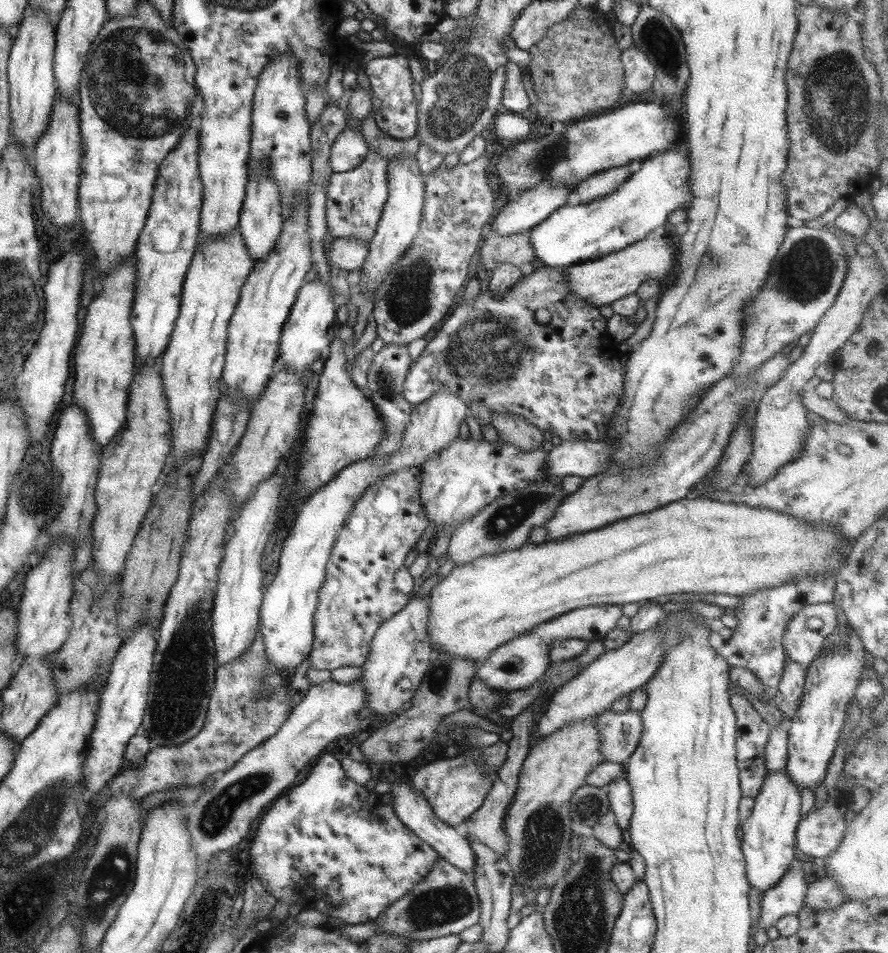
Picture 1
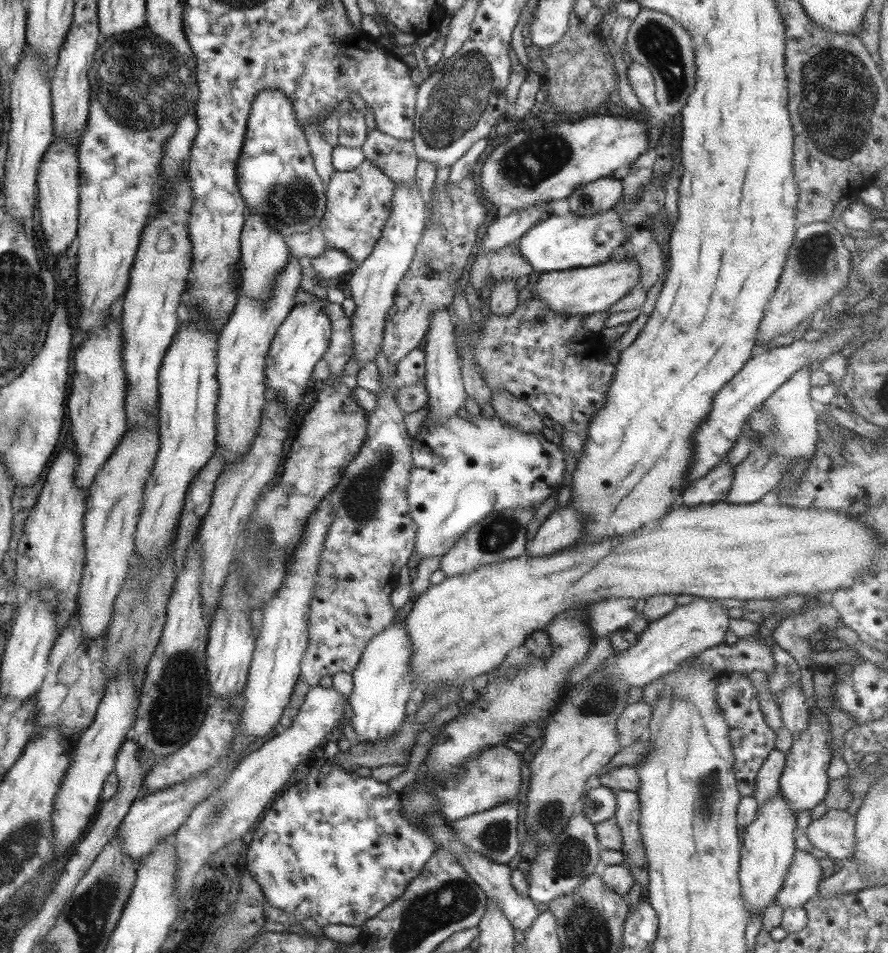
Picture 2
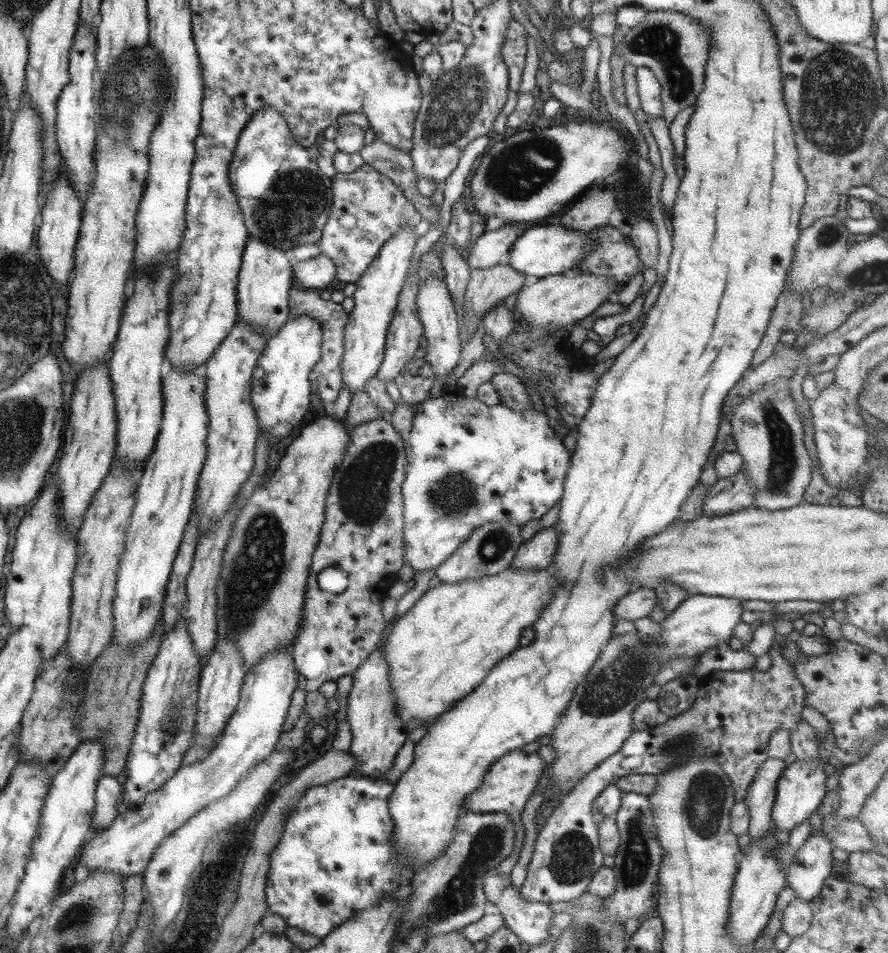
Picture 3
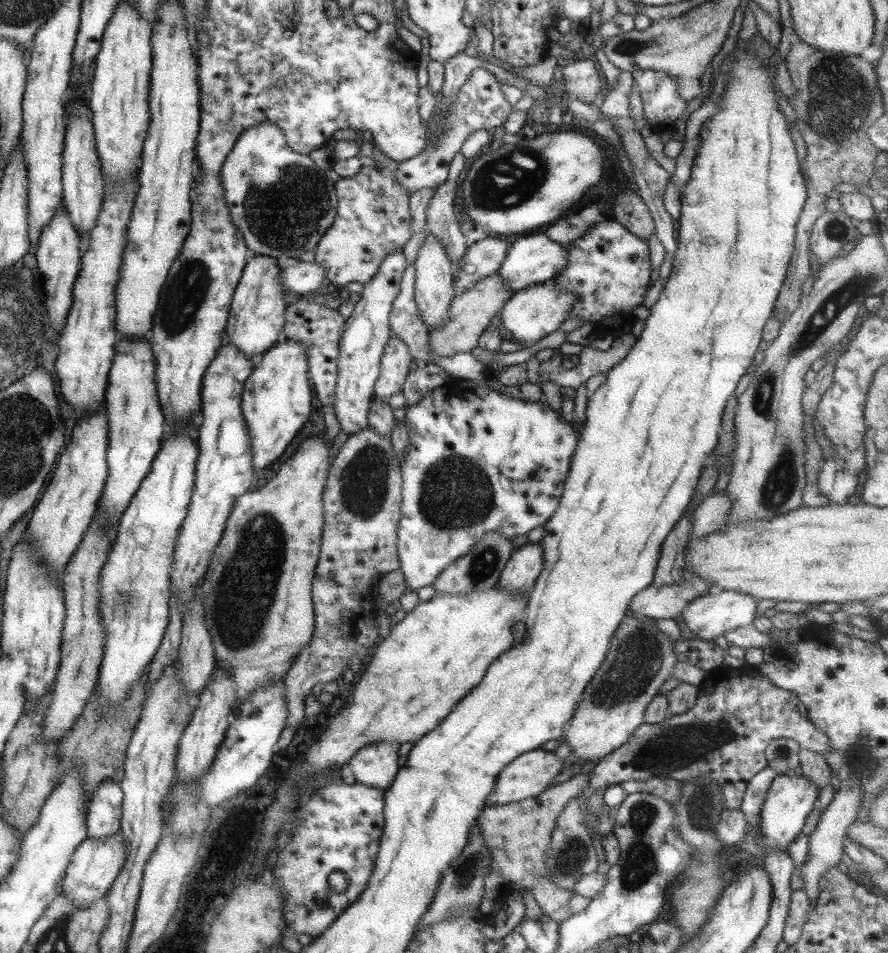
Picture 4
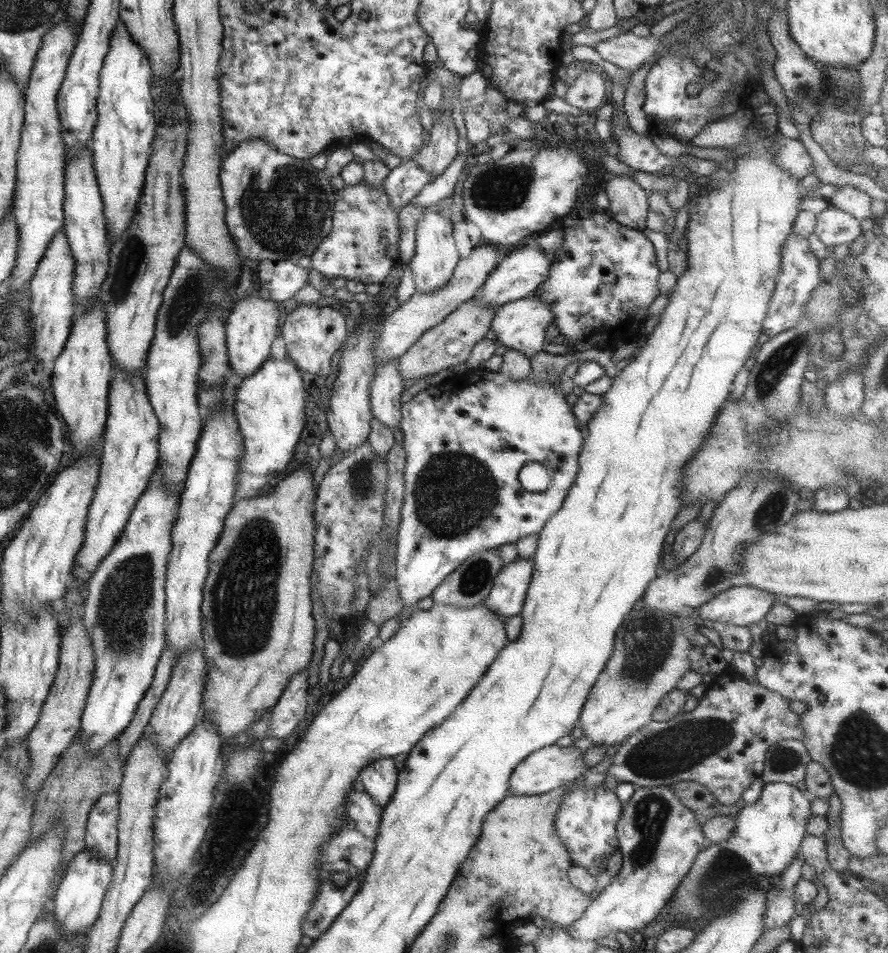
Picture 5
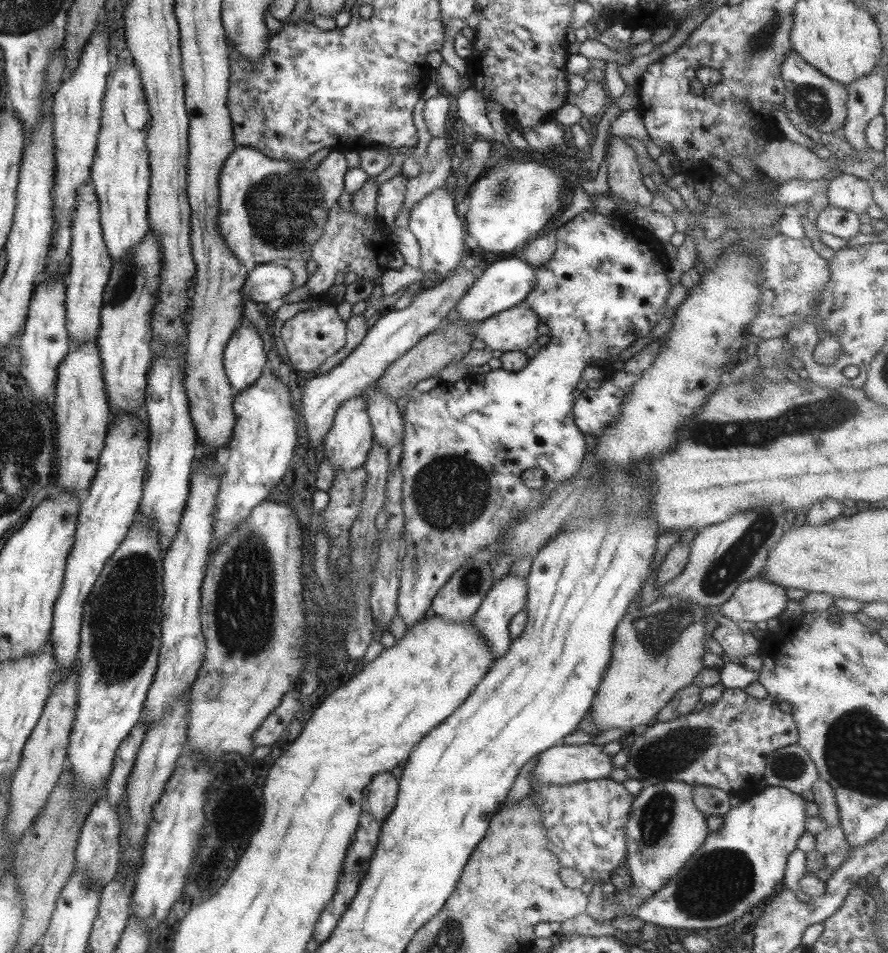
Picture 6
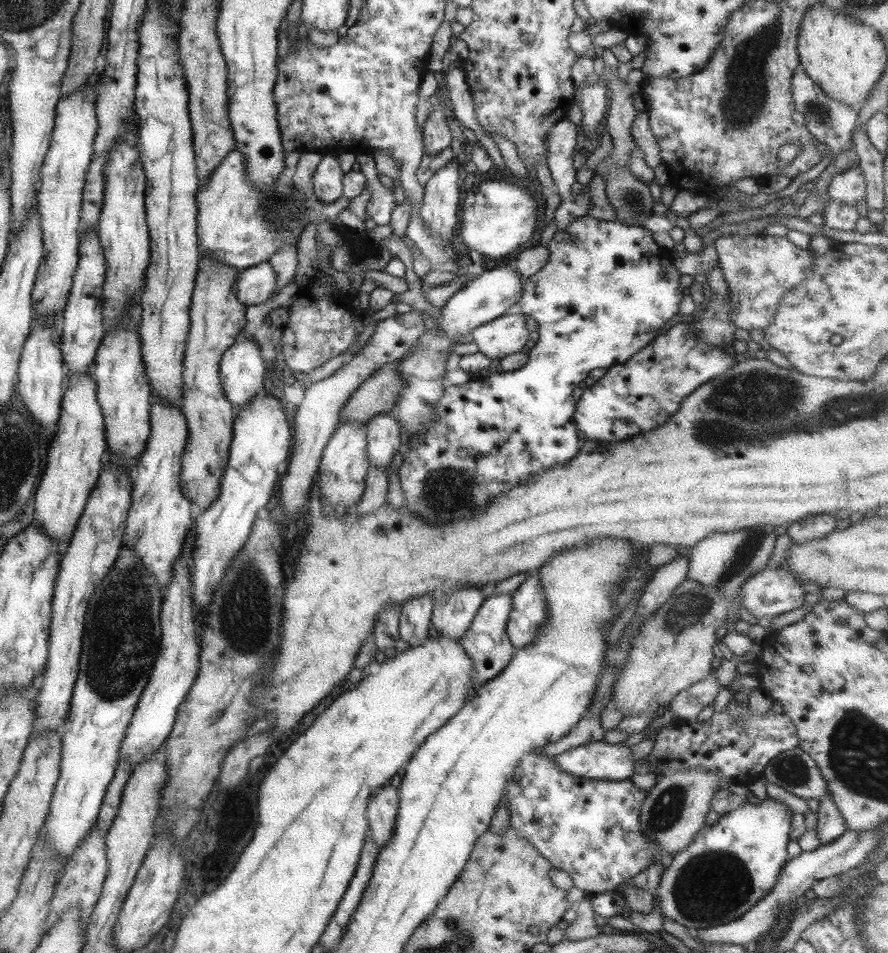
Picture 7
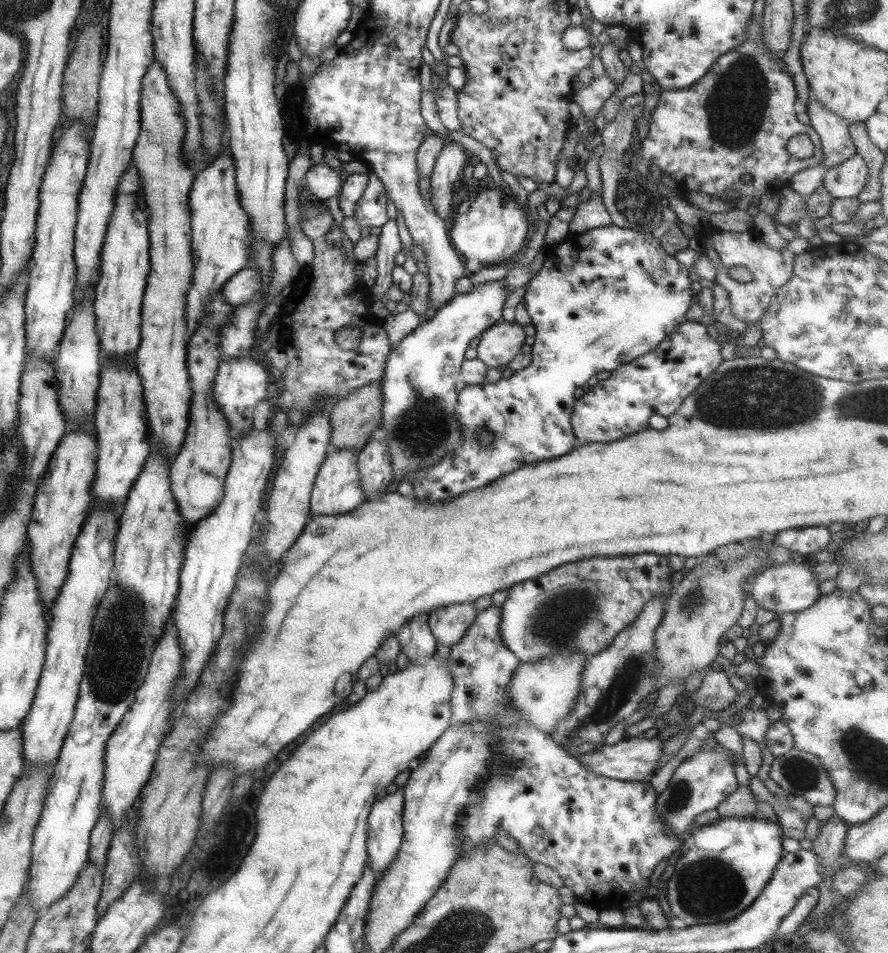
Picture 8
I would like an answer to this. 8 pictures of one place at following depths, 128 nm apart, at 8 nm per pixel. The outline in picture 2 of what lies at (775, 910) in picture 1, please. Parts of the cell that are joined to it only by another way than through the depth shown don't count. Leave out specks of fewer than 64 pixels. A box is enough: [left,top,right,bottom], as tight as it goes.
[773,849,821,910]

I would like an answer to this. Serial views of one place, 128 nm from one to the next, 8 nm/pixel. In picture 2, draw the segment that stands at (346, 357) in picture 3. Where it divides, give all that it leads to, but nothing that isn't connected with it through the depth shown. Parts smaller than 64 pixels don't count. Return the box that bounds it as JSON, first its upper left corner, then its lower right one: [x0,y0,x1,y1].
[348,184,425,369]

